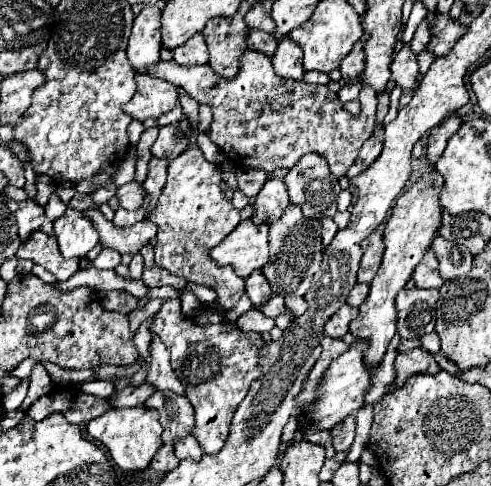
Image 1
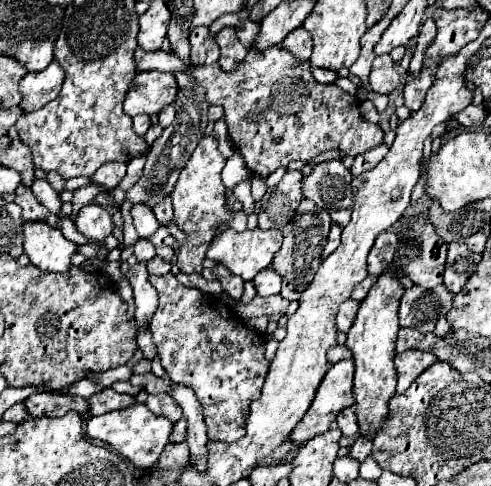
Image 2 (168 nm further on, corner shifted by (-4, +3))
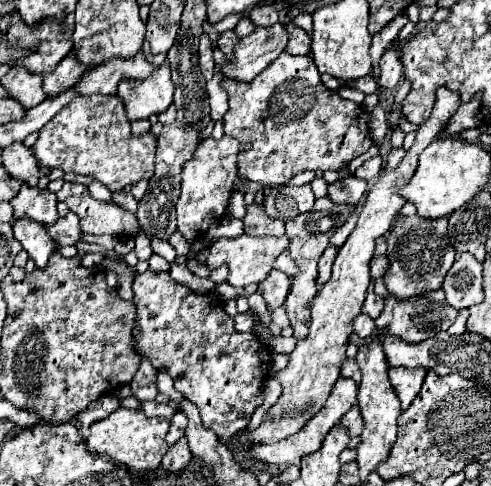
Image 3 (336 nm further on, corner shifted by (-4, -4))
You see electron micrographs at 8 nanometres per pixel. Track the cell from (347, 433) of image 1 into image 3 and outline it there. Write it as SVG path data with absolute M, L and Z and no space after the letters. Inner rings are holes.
M352 406L350 408L350 412L346 412L344 416L342 416L342 420L340 420L340 426L342 428L346 428L348 430L348 436L360 436L360 432L362 432L362 420L360 420L360 410L356 408L356 406Z

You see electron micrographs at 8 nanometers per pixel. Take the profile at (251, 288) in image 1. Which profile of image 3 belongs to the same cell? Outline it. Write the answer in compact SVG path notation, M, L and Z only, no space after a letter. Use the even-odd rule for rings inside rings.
M272 270L268 278L258 284L258 292L264 296L270 310L284 304L288 294L288 284L290 284L290 278L280 270Z

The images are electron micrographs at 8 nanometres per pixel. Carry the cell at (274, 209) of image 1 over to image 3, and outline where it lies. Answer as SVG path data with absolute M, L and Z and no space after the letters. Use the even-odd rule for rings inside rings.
M310 184L302 186L282 186L274 192L270 192L264 200L264 212L270 218L288 222L290 218L296 218L298 214L304 214L314 204L314 194Z

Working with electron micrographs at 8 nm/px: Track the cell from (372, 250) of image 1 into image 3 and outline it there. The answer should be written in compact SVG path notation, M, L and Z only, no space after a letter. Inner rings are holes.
M380 238L376 242L376 252L374 252L374 258L370 262L370 274L372 278L382 278L390 268L390 260L386 256L386 238Z

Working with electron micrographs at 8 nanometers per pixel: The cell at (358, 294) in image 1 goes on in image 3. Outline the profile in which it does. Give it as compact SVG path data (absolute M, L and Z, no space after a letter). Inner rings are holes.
M372 292L372 294L368 294L368 296L366 296L364 306L362 306L362 312L376 320L376 318L380 316L382 308L384 308L384 300L382 300L382 296L378 296L378 294L374 294L374 292Z

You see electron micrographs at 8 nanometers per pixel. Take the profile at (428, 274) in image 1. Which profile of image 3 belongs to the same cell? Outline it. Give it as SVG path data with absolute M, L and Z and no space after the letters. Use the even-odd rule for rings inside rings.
M420 216L398 218L392 226L386 242L388 242L388 258L390 270L384 274L386 288L396 298L420 296L428 290L438 290L450 266L454 264L454 248L446 240L448 218L430 220Z

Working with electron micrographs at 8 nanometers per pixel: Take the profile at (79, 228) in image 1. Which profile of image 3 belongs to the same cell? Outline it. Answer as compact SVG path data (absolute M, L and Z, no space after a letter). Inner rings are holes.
M64 182L64 186L56 196L58 201L65 202L80 218L82 232L86 234L94 234L94 236L110 234L116 238L126 239L138 232L138 220L134 214L118 208L118 204L114 202L104 204L92 200L88 188L82 184Z

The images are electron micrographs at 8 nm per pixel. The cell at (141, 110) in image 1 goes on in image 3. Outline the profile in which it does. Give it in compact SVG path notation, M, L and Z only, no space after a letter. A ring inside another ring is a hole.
M164 62L158 72L146 80L124 80L116 92L126 106L126 116L130 122L146 120L152 114L164 112L172 104L174 84L170 80L170 66Z

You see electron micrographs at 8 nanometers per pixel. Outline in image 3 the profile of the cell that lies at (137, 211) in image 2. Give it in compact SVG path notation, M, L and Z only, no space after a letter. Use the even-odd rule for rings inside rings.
M114 192L114 202L116 202L116 204L120 206L120 208L124 208L124 210L128 210L128 212L136 214L138 202L136 202L136 198L134 198L132 194L122 194L122 192Z

